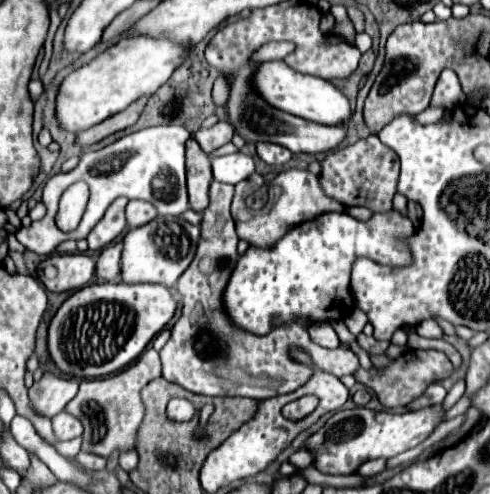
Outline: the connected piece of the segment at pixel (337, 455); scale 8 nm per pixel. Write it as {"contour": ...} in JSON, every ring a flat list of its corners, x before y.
{"contour":[[443,404,403,414,375,412,363,406,357,406,353,410,341,410,333,414,317,434,309,438,307,448,295,452,289,458,289,462,303,470,313,464,313,454,315,454,315,466,323,474,353,474,369,458,393,458,405,450,419,446,443,422,445,412,447,410,443,408]]}

